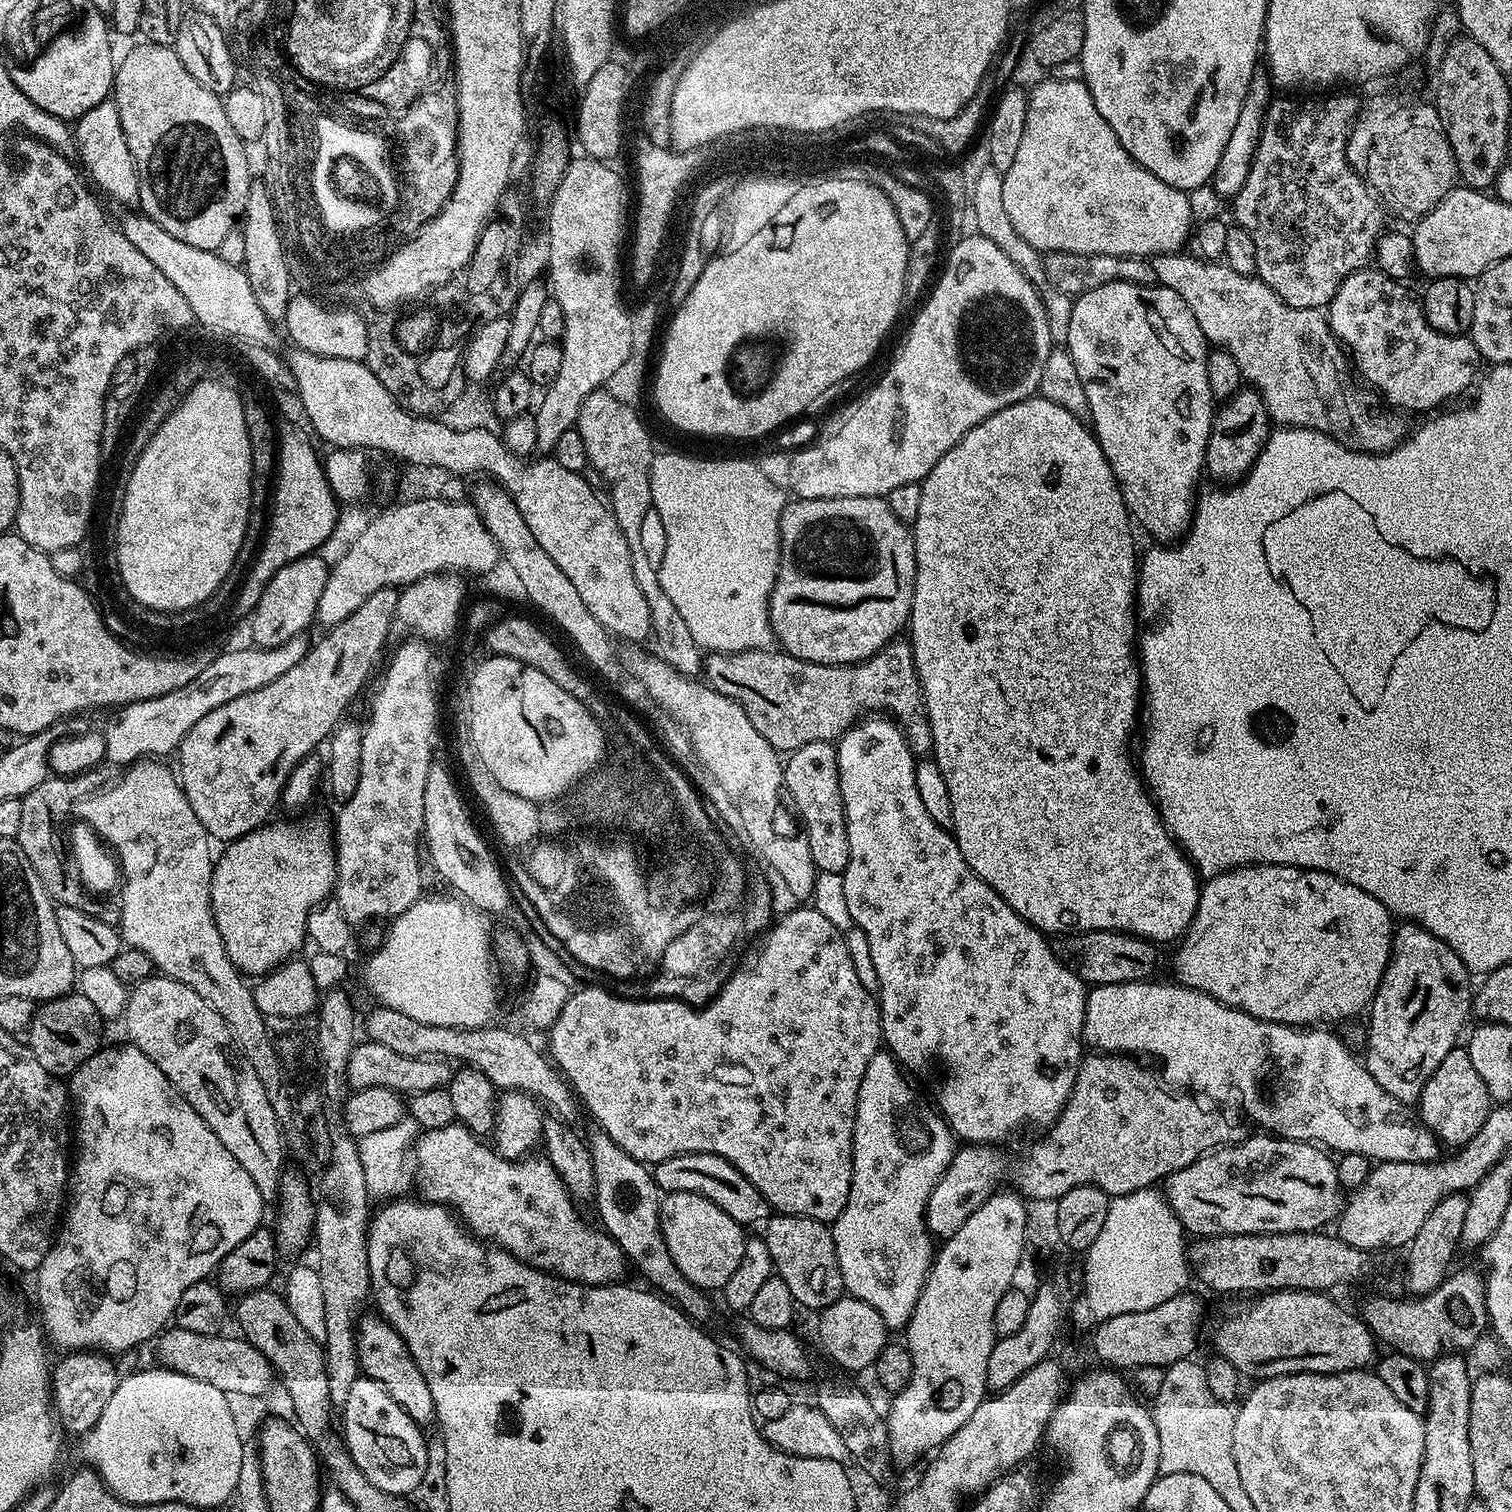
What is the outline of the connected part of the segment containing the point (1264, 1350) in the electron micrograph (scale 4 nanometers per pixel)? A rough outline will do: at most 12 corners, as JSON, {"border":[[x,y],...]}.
{"border":[[1273,1290],[1217,1326],[1215,1355],[1257,1381],[1355,1372],[1377,1355],[1357,1313]]}

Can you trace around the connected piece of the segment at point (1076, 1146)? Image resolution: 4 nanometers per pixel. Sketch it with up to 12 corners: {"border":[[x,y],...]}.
{"border":[[1088,1054],[1012,1164],[1032,1200],[1159,1185],[1246,1131]]}

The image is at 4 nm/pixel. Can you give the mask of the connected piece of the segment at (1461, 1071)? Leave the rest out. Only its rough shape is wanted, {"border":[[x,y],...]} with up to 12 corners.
{"border":[[1467,1047],[1442,1058],[1418,1101],[1441,1145],[1482,1130],[1494,1101]]}

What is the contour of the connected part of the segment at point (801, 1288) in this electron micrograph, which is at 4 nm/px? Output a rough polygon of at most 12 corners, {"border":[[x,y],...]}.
{"border":[[776,1214],[775,1275],[801,1309],[845,1295],[829,1225]]}

